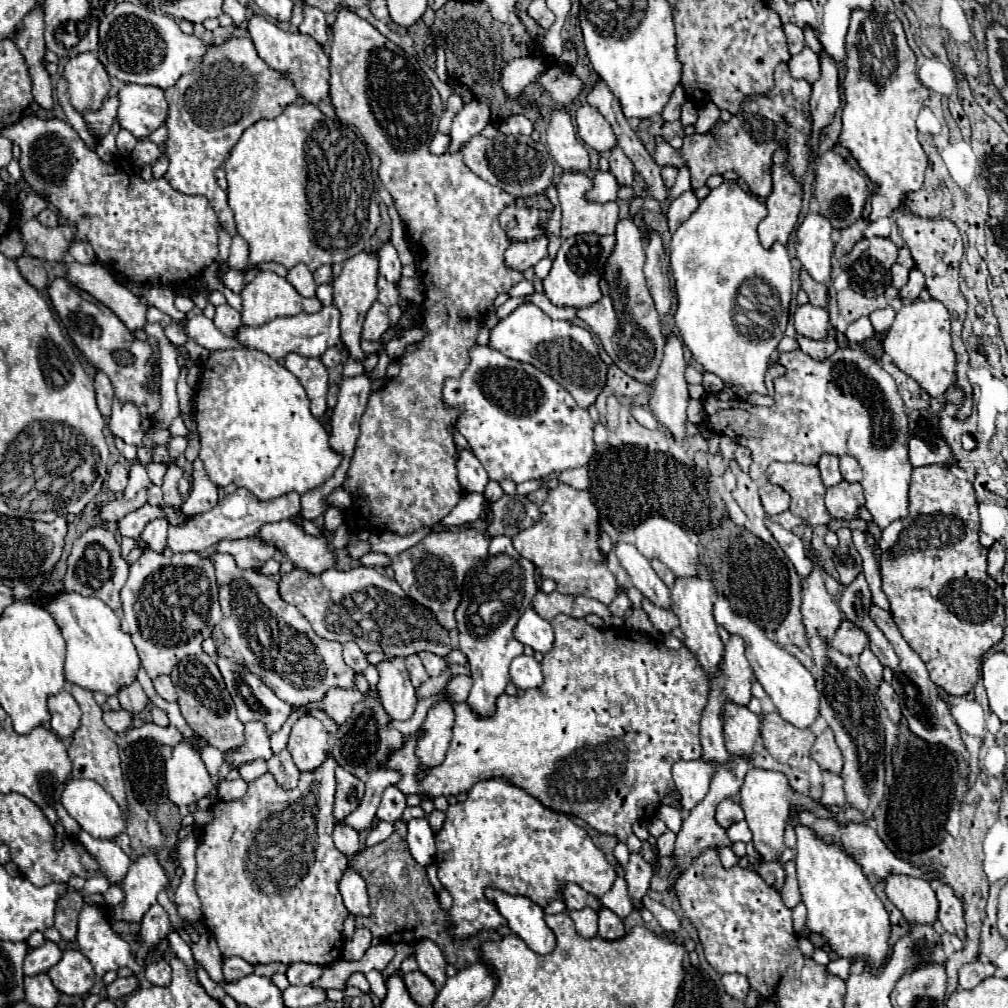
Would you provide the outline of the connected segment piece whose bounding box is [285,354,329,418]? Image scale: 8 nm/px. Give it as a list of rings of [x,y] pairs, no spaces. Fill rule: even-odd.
[[[289,354],[285,358],[285,368],[301,382],[309,400],[311,412],[315,418],[323,416],[327,410],[327,368],[321,364],[319,358],[305,358],[301,354]]]

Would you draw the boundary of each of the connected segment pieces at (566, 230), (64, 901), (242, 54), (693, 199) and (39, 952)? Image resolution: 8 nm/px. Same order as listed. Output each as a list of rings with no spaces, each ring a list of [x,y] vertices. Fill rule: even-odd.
[[[565,172],[557,184],[559,192],[559,202],[563,210],[563,222],[561,222],[561,238],[569,238],[575,234],[615,234],[615,224],[617,224],[617,202],[591,202],[585,198],[585,194],[593,188],[593,180],[581,172]]]
[[[73,888],[67,890],[57,902],[55,910],[55,928],[61,932],[61,938],[67,942],[73,942],[77,936],[77,918],[83,906],[83,896],[75,892]]]
[[[231,38],[225,44],[211,46],[195,72],[183,74],[173,88],[165,90],[169,102],[167,114],[167,142],[161,150],[169,158],[169,170],[165,178],[183,194],[199,194],[215,208],[219,222],[235,236],[233,212],[227,204],[225,190],[215,182],[215,170],[223,166],[231,148],[241,134],[263,118],[279,116],[285,106],[297,100],[297,88],[281,72],[269,68],[265,60],[257,56],[257,50],[249,38]]]
[[[687,190],[683,192],[679,198],[675,198],[671,202],[671,208],[667,212],[667,222],[669,222],[669,230],[675,232],[679,228],[679,224],[683,224],[699,206],[699,198],[695,196],[693,190]]]
[[[45,942],[39,948],[33,948],[27,956],[25,956],[25,964],[23,964],[23,972],[25,976],[37,976],[47,972],[53,964],[57,964],[57,960],[61,960],[61,950],[57,944],[53,942]]]

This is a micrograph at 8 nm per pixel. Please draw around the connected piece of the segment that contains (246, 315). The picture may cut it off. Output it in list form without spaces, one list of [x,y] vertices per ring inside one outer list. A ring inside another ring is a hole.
[[[259,272],[251,284],[247,284],[241,292],[243,300],[243,310],[241,310],[241,322],[245,326],[263,326],[273,318],[279,316],[295,316],[301,312],[319,312],[323,304],[319,302],[317,296],[305,298],[301,296],[285,278],[277,276],[275,272]]]

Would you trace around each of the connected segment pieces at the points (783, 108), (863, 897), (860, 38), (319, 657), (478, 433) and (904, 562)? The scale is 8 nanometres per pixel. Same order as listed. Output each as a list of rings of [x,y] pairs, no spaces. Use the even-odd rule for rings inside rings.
[[[785,62],[775,68],[775,88],[769,94],[747,96],[741,104],[737,116],[728,122],[718,120],[705,134],[689,134],[685,136],[685,144],[681,150],[675,150],[661,136],[655,136],[655,162],[659,166],[689,166],[691,170],[691,188],[703,188],[707,178],[713,174],[725,174],[729,170],[737,172],[737,176],[749,186],[755,196],[767,198],[773,190],[771,166],[773,154],[779,148],[787,150],[787,168],[801,180],[805,174],[811,152],[807,148],[807,140],[811,134],[811,118],[803,118],[809,112],[809,96],[811,84],[805,80],[797,80],[789,74]],[[771,122],[771,124],[769,124]]]
[[[797,824],[797,878],[807,906],[807,928],[823,934],[843,958],[863,958],[869,966],[881,966],[889,952],[889,914],[875,896],[861,866],[837,844],[827,844],[809,826]]]
[[[853,10],[849,34],[847,34],[847,76],[843,82],[845,88],[845,108],[843,108],[843,130],[841,130],[841,144],[853,152],[859,166],[865,170],[865,174],[871,178],[873,184],[877,184],[877,194],[873,194],[873,212],[871,222],[877,218],[889,216],[905,198],[907,192],[919,190],[923,184],[925,168],[927,168],[927,154],[923,152],[919,140],[917,140],[917,128],[915,120],[919,110],[929,100],[929,90],[921,84],[917,78],[917,58],[913,50],[907,44],[903,28],[895,32],[887,20],[887,16],[877,16],[875,10]]]
[[[213,554],[223,620],[213,628],[217,654],[253,672],[281,700],[305,706],[325,698],[329,688],[355,688],[353,668],[341,656],[341,642],[317,636],[291,604],[279,596],[277,582],[257,570],[241,570],[229,554]]]
[[[471,348],[471,364],[461,378],[449,378],[443,388],[443,400],[447,406],[457,408],[461,414],[457,418],[457,430],[467,438],[475,456],[487,470],[489,478],[495,482],[513,480],[525,482],[533,478],[543,478],[549,474],[559,474],[569,468],[585,466],[595,450],[593,444],[593,420],[589,412],[579,408],[573,396],[561,388],[551,376],[543,374],[531,364],[517,362],[505,354],[489,348]]]
[[[937,464],[925,466],[925,468],[913,468],[911,474],[911,490],[909,490],[909,516],[895,520],[893,524],[889,524],[883,530],[883,536],[879,540],[879,546],[883,550],[881,556],[881,580],[883,580],[883,590],[887,594],[887,598],[891,600],[891,608],[893,608],[893,620],[899,626],[901,636],[905,638],[905,642],[921,656],[921,660],[925,662],[931,680],[941,686],[947,694],[953,696],[965,696],[973,690],[973,686],[977,684],[979,678],[979,670],[983,664],[983,654],[987,654],[991,650],[993,644],[997,644],[1003,638],[1003,628],[1005,628],[1005,614],[1003,614],[1003,588],[1001,584],[997,584],[989,574],[987,574],[987,548],[983,548],[979,544],[979,512],[977,512],[977,498],[975,498],[975,490],[973,484],[969,480],[961,480],[959,476],[955,476],[949,468],[941,468]]]

